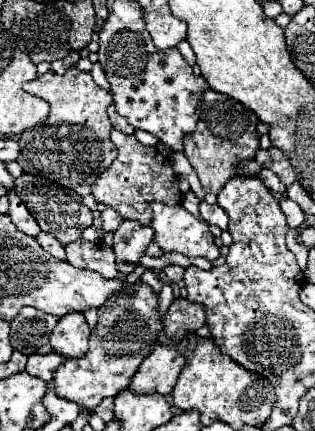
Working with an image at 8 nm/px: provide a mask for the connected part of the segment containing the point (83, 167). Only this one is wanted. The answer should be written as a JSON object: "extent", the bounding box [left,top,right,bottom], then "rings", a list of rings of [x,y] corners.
{"extent":[17,66,117,204],"rings":[[[77,66],[69,68],[65,74],[55,74],[49,70],[43,76],[37,76],[33,82],[27,82],[23,90],[45,98],[51,104],[49,118],[31,132],[23,132],[19,138],[21,152],[17,162],[21,164],[23,172],[45,176],[51,182],[75,190],[83,196],[85,204],[95,202],[89,186],[95,176],[103,172],[117,156],[117,148],[109,140],[111,122],[107,118],[107,106],[113,104],[111,92],[97,86],[91,74],[81,72]]]}

